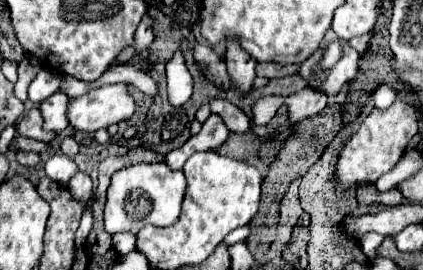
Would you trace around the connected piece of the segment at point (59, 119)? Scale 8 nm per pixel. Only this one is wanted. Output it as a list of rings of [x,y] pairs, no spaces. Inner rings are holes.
[[[63,91],[53,93],[49,99],[45,99],[39,105],[43,117],[45,117],[45,129],[53,129],[53,131],[63,131],[69,125],[67,113],[69,113],[69,97]]]

